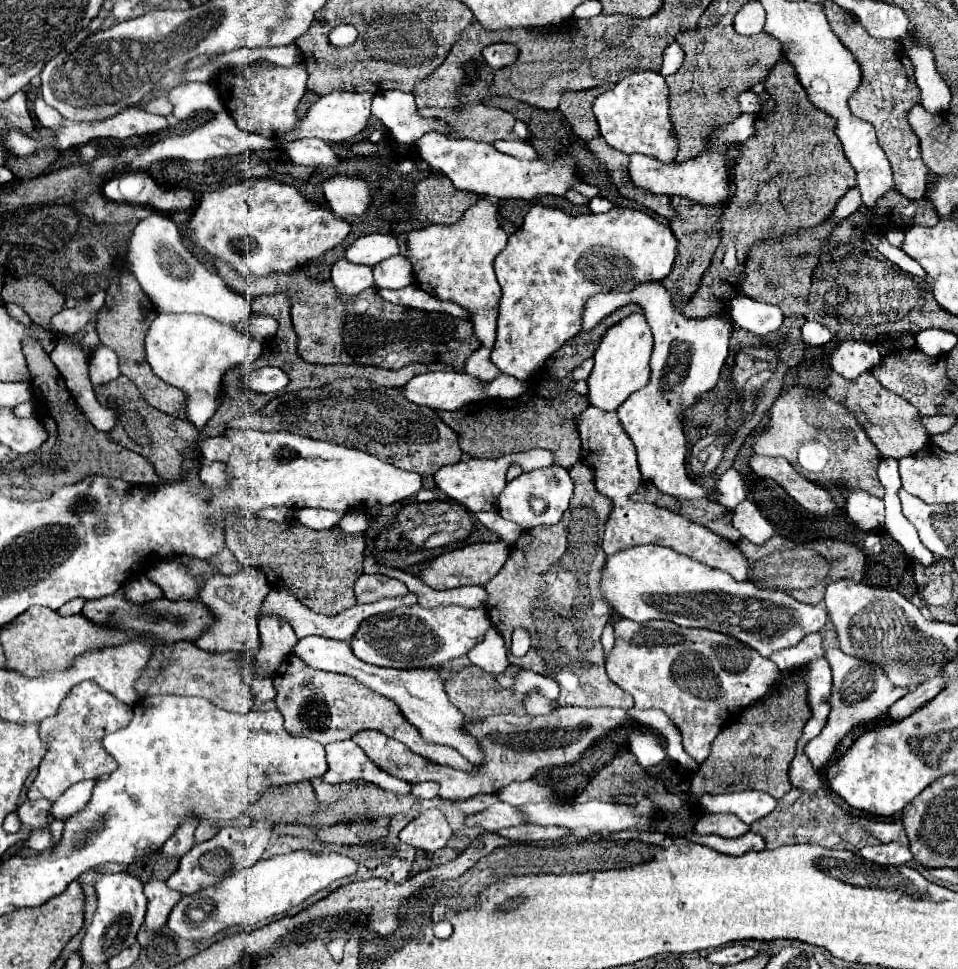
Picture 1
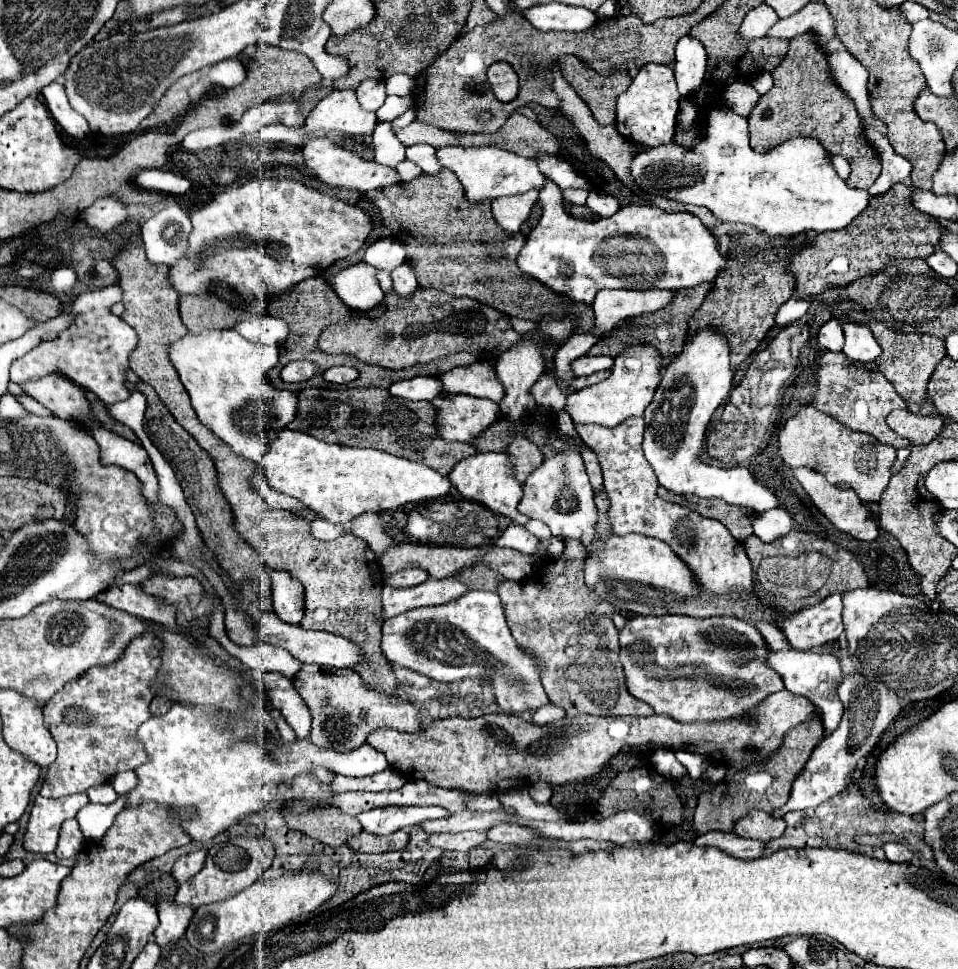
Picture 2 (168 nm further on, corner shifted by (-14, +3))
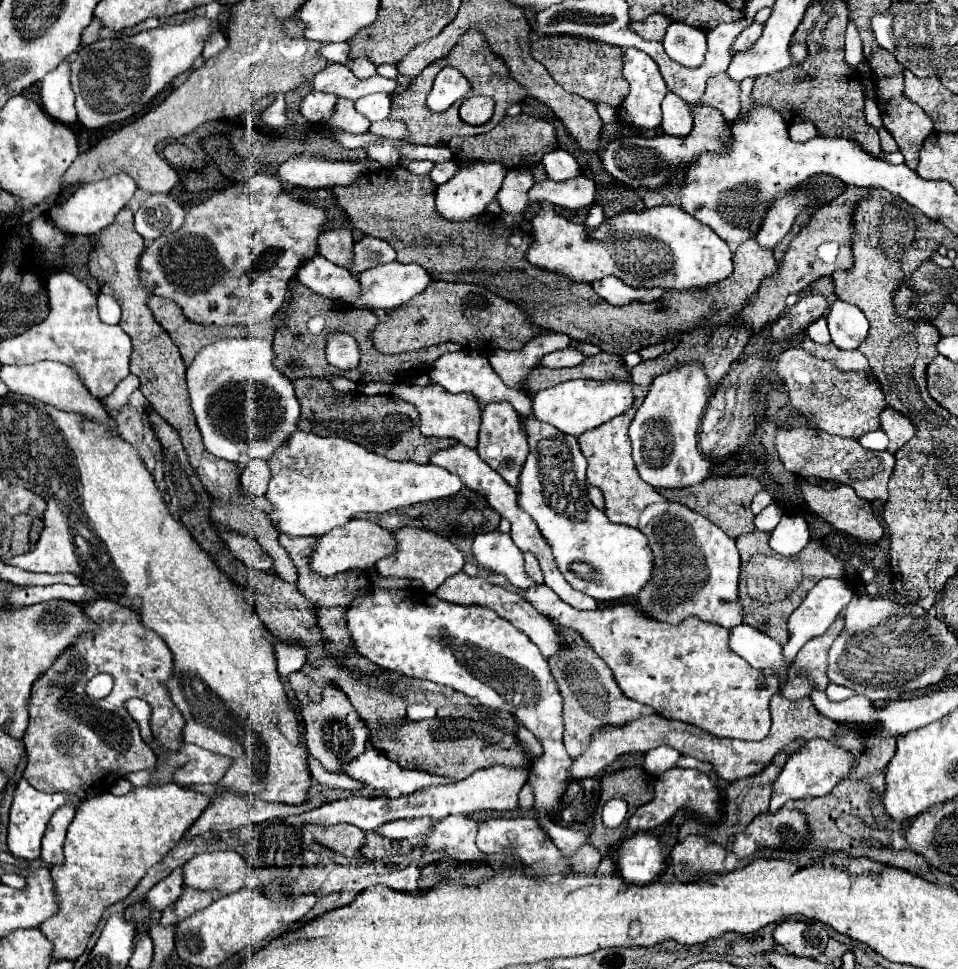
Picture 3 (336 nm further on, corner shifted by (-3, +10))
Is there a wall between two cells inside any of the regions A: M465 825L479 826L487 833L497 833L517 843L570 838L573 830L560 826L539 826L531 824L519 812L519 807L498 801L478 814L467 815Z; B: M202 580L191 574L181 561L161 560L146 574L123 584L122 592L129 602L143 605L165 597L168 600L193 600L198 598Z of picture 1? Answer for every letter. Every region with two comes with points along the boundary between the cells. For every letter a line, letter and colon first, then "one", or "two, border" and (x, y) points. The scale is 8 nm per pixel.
A: two, border (529, 823), (525, 822), (519, 825), (502, 827), (496, 832)
B: two, border (146, 574), (159, 587), (163, 596)

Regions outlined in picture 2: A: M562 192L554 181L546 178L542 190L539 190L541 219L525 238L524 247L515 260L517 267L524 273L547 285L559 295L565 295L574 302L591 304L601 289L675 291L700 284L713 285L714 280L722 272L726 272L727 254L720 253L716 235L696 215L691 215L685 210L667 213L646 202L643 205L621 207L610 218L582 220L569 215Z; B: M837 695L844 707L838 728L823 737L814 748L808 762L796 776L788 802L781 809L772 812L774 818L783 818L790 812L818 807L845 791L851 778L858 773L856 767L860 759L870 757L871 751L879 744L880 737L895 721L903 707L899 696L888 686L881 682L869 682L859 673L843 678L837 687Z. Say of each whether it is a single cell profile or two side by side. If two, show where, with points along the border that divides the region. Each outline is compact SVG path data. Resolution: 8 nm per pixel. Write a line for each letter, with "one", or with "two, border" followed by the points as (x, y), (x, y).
A: one
B: one

